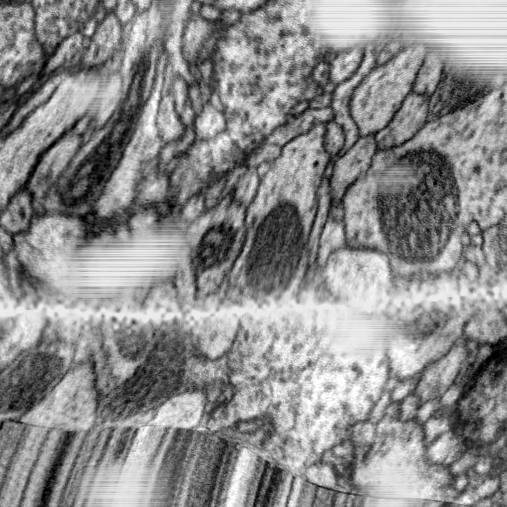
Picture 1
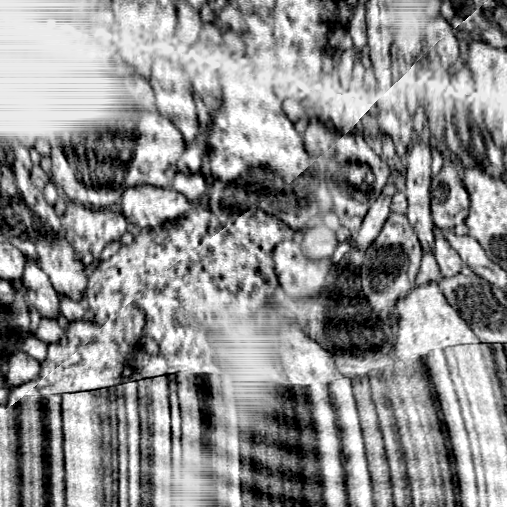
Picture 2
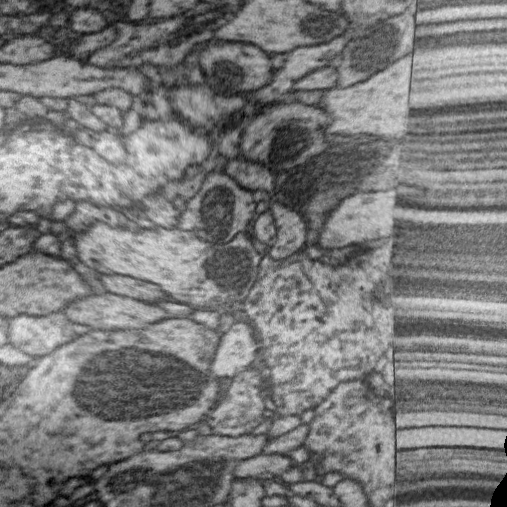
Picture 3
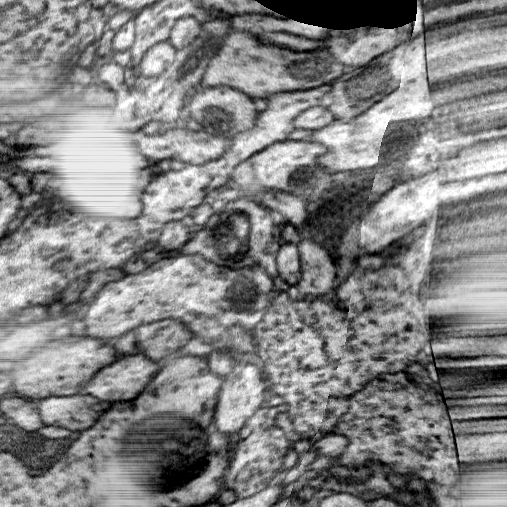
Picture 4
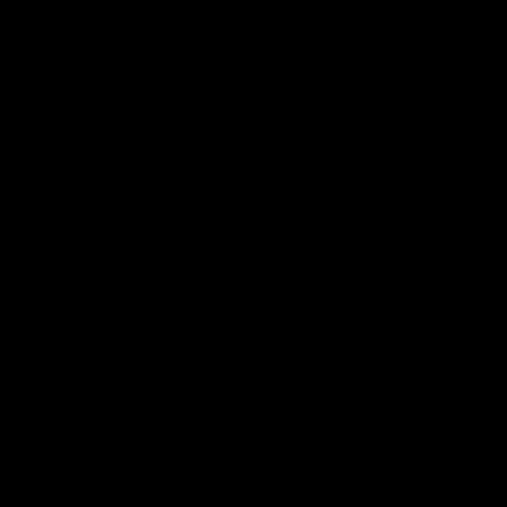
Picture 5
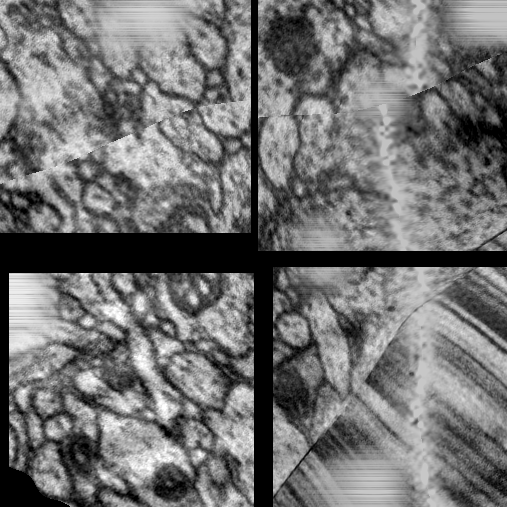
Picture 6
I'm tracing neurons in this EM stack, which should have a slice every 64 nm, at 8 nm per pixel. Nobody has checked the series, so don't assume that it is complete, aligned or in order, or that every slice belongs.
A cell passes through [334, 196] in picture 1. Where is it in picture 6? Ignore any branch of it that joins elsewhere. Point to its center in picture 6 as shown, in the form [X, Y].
[206, 45]

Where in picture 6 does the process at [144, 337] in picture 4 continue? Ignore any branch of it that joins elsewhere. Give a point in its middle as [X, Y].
[201, 142]

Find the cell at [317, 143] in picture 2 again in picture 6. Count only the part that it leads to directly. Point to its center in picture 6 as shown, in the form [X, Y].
[125, 283]

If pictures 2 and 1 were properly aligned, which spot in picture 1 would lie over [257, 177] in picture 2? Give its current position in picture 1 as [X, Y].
[284, 220]

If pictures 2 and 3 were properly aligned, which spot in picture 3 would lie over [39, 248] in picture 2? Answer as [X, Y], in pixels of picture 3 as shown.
[239, 454]

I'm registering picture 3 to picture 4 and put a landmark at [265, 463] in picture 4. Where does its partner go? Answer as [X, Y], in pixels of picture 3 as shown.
[245, 417]

